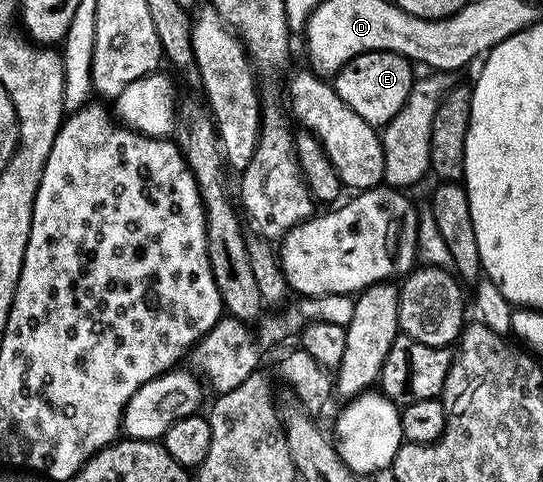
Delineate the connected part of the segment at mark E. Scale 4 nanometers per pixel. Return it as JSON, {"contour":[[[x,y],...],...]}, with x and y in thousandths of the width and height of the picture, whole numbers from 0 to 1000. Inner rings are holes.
{"contour":[[[661,110],[617,154],[615,183],[635,214],[674,247],[674,255],[705,263],[733,239],[750,210],[762,170],[759,143],[761,129],[731,110]]]}

